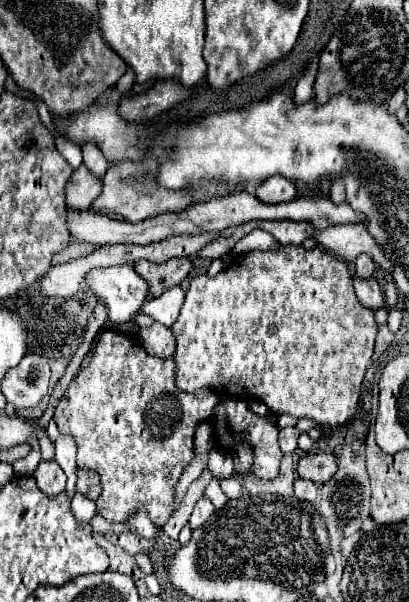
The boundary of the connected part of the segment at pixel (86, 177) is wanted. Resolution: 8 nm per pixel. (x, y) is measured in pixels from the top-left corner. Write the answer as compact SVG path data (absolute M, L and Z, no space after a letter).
M85 165L73 171L65 195L67 195L67 207L79 209L79 211L89 211L91 203L99 197L101 193L101 179L95 177Z

